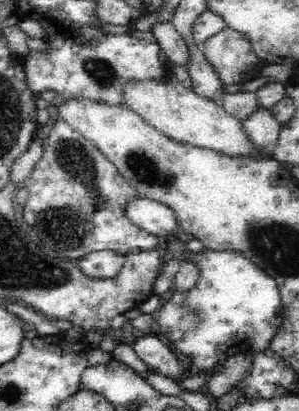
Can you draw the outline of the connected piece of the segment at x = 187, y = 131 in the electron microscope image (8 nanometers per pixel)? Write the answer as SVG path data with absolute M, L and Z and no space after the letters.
M173 78L167 81L155 79L127 81L123 85L123 105L139 113L153 128L174 141L187 143L192 147L211 148L231 156L268 155L255 149L255 146L249 142L249 138L245 136L242 123L227 114L219 102L200 97L191 89L183 87L181 83L175 82Z

